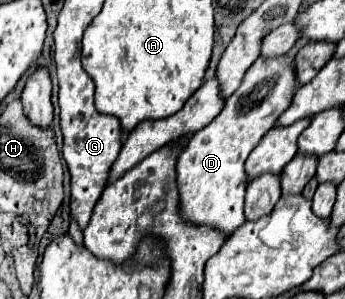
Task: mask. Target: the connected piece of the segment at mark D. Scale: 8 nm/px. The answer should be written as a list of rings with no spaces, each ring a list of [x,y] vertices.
[[[283,54],[275,58],[261,56],[255,60],[255,64],[247,70],[241,86],[235,90],[235,94],[231,94],[225,100],[221,114],[209,126],[195,132],[177,158],[177,184],[181,194],[183,218],[187,218],[193,224],[207,224],[225,230],[227,236],[233,234],[245,222],[245,214],[243,214],[245,188],[247,188],[245,160],[251,154],[251,150],[259,144],[259,140],[277,124],[277,118],[283,114],[283,110],[287,110],[287,104],[291,104],[295,90],[297,90],[297,78],[295,78],[293,58]]]

